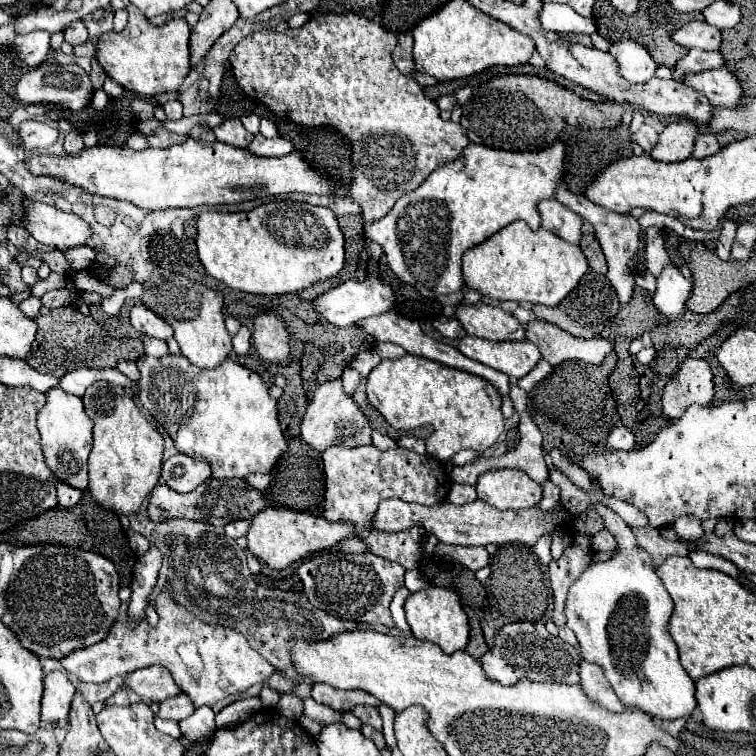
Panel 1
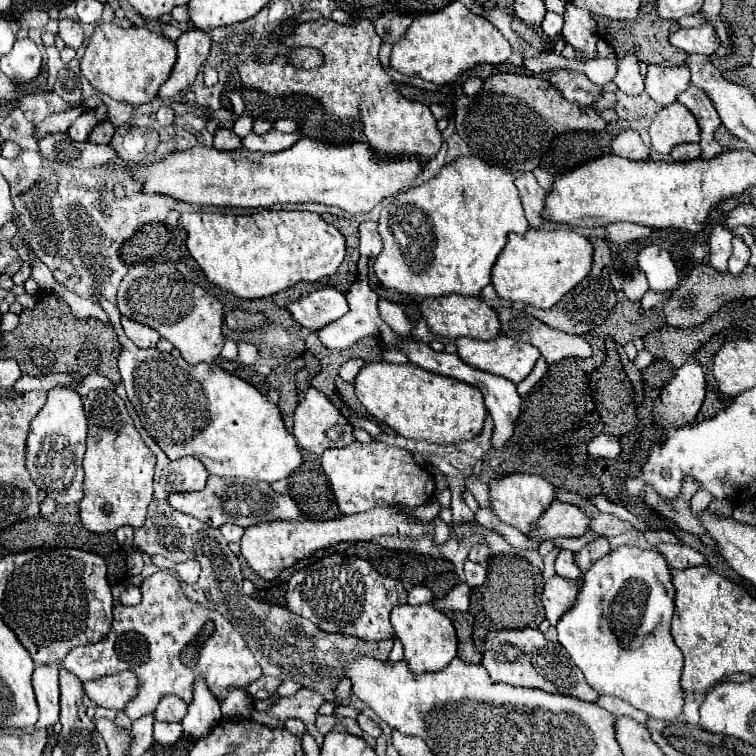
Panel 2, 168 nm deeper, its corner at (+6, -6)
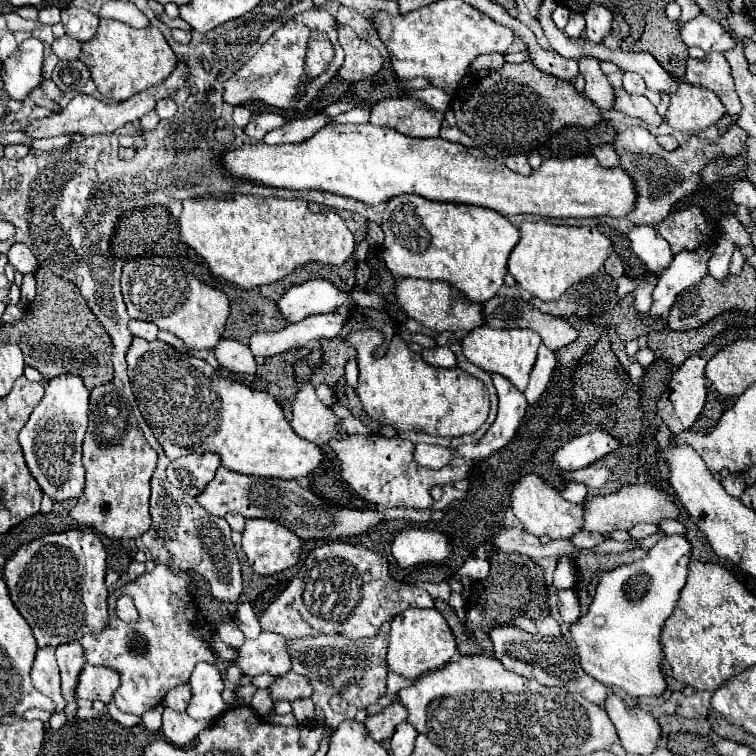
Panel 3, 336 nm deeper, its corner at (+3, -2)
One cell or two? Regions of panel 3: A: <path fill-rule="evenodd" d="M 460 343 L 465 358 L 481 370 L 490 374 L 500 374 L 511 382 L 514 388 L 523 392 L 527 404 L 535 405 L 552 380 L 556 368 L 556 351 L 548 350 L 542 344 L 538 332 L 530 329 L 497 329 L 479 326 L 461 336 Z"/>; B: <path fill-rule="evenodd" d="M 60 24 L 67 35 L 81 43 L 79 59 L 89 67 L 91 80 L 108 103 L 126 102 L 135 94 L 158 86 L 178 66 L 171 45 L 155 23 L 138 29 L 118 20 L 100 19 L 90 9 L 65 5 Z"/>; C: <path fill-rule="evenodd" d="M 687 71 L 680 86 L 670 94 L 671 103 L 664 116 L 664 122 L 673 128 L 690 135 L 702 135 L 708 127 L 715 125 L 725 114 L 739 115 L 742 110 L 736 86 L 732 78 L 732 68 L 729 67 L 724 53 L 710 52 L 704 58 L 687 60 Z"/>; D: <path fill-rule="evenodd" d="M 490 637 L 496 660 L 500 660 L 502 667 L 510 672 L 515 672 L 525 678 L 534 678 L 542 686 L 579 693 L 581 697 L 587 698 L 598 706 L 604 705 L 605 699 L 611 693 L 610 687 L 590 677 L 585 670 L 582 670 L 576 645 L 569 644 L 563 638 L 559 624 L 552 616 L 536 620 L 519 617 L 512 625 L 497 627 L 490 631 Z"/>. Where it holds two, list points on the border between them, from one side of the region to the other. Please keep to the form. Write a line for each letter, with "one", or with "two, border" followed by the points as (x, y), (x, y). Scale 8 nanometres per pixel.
A: two, border (541, 343), (538, 346), (536, 358), (530, 369), (529, 379), (523, 392)
B: two, border (100, 19), (94, 34), (81, 43)
C: two, border (683, 81), (687, 81), (690, 84), (704, 85), (710, 89), (720, 99), (726, 113)
D: two, border (511, 625), (532, 633), (561, 635)

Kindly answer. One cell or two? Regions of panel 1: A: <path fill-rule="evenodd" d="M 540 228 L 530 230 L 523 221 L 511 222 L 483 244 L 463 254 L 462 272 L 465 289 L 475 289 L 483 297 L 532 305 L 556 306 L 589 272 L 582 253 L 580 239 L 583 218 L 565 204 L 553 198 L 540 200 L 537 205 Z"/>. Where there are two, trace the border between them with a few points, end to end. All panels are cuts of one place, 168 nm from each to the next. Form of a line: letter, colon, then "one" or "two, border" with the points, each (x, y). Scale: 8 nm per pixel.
A: two, border (540, 227), (553, 231), (568, 241), (577, 243)

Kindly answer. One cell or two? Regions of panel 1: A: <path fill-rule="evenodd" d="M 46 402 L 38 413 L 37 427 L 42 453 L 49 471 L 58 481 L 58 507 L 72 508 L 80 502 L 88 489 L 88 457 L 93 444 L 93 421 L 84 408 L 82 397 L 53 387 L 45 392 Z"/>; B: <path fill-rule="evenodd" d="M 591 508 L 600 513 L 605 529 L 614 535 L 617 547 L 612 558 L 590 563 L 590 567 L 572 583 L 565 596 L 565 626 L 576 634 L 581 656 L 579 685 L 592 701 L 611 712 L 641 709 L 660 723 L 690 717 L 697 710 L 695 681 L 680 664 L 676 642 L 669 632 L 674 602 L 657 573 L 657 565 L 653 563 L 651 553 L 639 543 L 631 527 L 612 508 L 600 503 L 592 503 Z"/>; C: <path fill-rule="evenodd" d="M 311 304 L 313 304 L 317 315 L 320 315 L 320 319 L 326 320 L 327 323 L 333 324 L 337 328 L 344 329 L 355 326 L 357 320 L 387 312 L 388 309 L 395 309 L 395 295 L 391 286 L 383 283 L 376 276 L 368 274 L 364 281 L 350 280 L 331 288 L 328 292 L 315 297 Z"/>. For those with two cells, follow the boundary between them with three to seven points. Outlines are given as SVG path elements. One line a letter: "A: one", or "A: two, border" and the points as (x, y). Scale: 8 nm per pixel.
A: two, border (58, 484), (68, 484), (76, 487), (82, 493)
B: two, border (581, 659), (593, 662), (602, 671), (605, 680), (615, 695), (629, 707)
C: one

